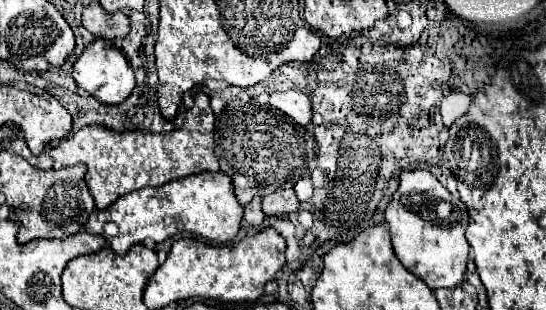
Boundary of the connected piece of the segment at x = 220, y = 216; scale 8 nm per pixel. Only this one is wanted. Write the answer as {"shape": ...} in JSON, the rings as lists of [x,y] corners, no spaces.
{"shape":[[[199,172],[167,182],[159,188],[141,188],[117,198],[111,206],[107,206],[107,210],[91,212],[85,230],[104,236],[109,246],[123,256],[133,244],[139,244],[147,238],[153,242],[163,242],[177,232],[189,232],[215,242],[227,242],[239,232],[241,218],[243,206],[235,198],[231,178],[225,172]]]}

